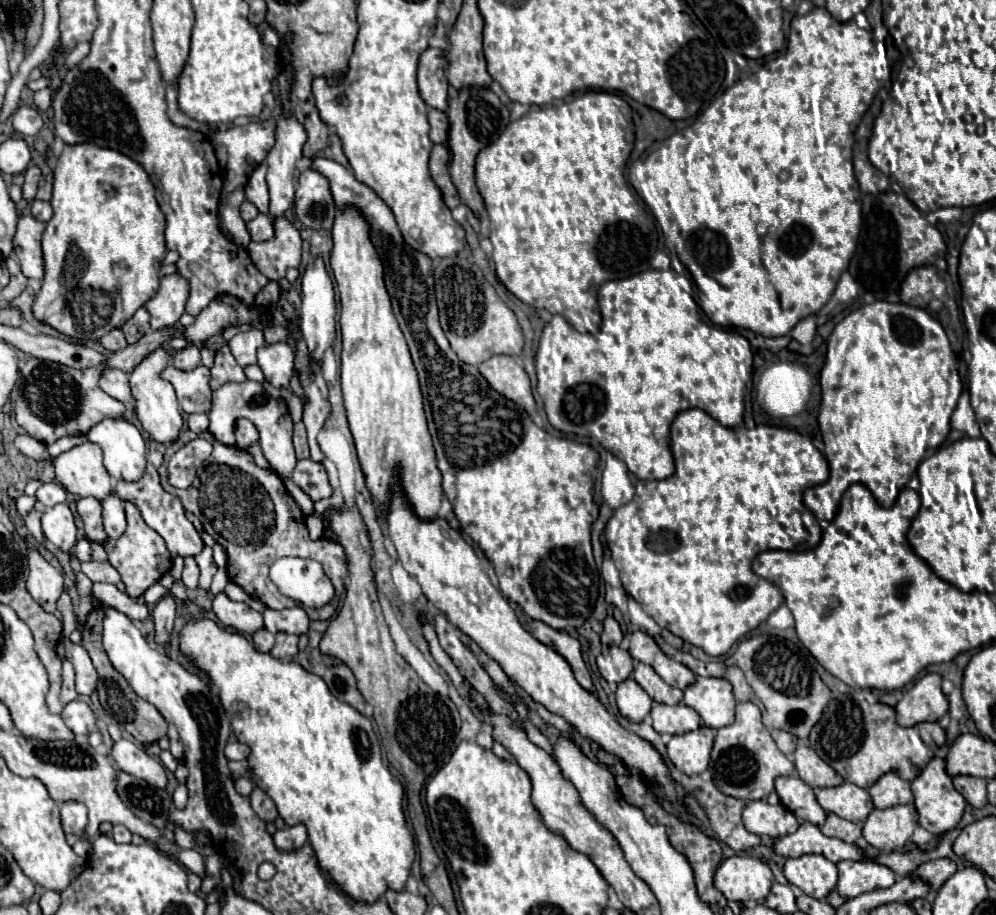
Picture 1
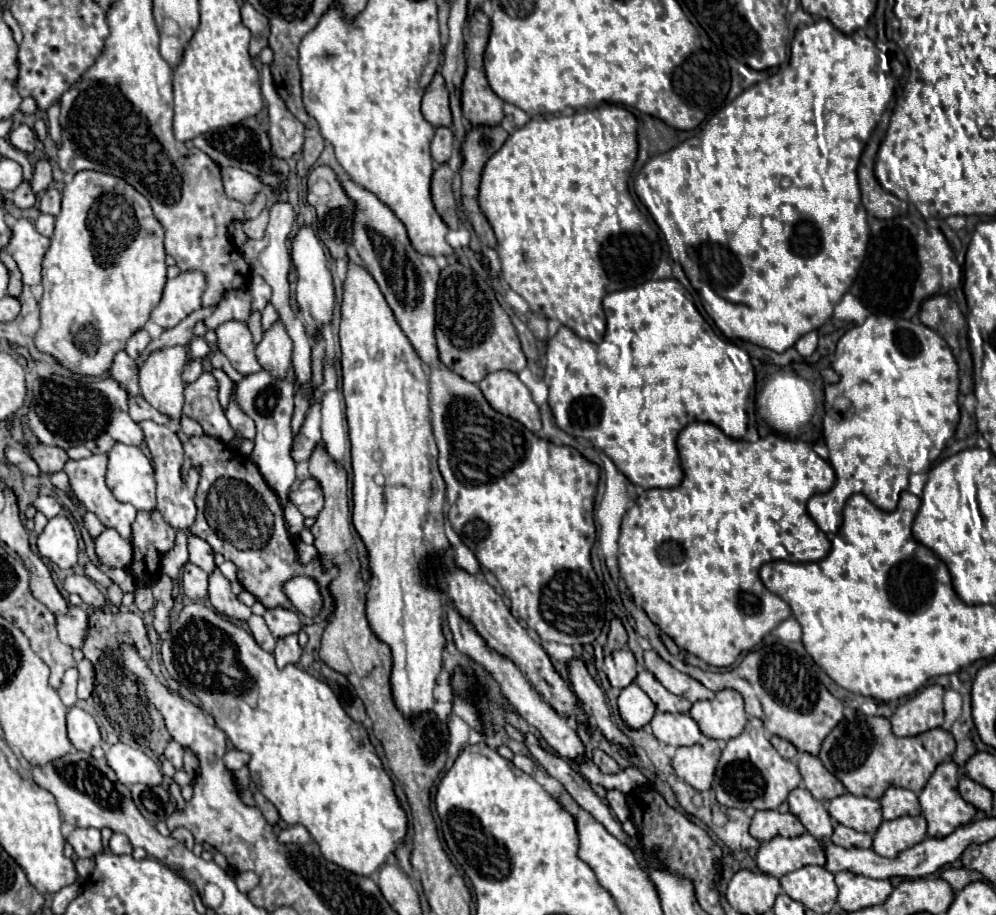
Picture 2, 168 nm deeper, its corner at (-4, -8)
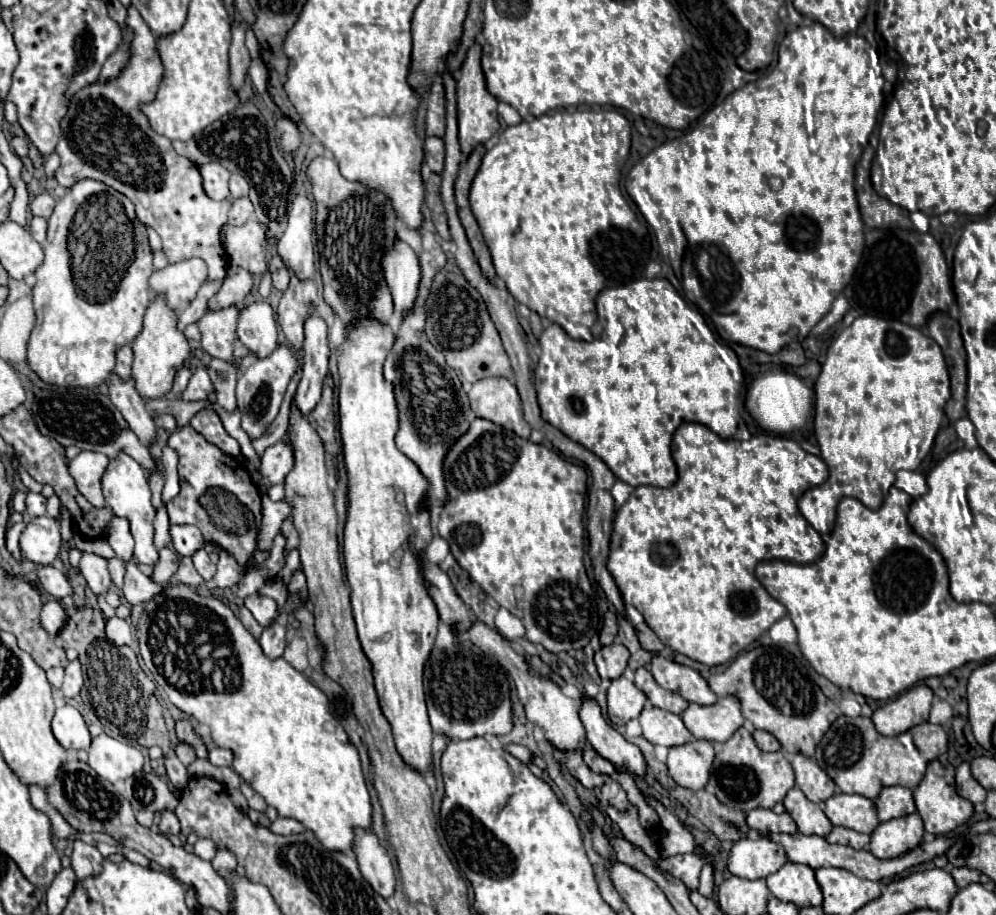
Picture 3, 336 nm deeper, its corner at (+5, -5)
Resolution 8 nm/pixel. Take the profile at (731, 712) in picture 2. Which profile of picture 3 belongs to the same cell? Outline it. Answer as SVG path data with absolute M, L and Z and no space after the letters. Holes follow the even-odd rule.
M727 695L713 705L689 703L681 717L693 737L707 741L727 741L743 725L739 699L733 695Z

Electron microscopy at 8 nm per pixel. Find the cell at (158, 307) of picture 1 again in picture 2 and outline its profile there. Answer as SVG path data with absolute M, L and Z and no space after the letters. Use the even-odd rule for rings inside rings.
M198 270L180 272L176 278L166 280L160 304L152 312L152 322L162 328L172 328L188 314L202 306L202 294L206 290L206 278Z

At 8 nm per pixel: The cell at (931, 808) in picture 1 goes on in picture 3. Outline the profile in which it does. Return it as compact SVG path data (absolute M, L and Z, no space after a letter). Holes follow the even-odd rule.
M935 759L927 765L927 773L925 773L923 781L917 785L917 789L913 791L913 797L915 797L917 813L921 815L921 819L925 823L925 831L933 833L933 835L951 833L953 829L957 829L959 825L969 821L969 817L973 815L973 803L959 797L955 791L955 767L947 761L943 763L939 759Z

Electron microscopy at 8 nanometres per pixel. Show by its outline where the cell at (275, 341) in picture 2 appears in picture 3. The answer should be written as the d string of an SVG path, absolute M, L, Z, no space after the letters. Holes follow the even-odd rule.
M255 301L241 309L237 337L259 359L277 349L277 323L269 303Z

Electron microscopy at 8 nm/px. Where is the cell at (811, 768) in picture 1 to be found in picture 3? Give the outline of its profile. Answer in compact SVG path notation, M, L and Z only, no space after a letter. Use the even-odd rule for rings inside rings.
M797 753L791 765L795 771L795 785L805 793L809 801L821 803L821 801L827 801L831 795L835 795L835 783L815 763L815 759Z

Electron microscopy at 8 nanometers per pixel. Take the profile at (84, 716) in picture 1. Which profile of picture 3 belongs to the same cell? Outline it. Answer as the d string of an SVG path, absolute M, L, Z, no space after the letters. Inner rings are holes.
M59 707L53 717L53 735L65 749L89 749L91 735L81 713L71 707Z

